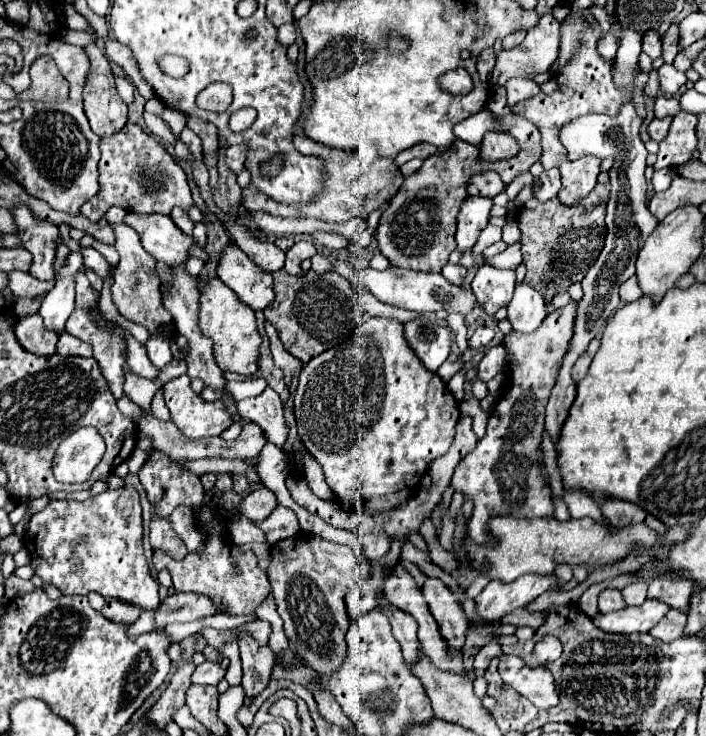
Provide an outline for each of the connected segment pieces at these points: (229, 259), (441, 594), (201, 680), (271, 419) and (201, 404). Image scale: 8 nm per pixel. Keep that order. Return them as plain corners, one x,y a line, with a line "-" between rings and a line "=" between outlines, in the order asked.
227,244
225,250
223,250
221,256
219,256
217,278
237,294
239,302
251,306
255,312
265,310
265,308
273,302
273,298
275,298
275,292
273,292
273,278
271,278
271,274
255,265
255,263
251,261
241,249
233,246
233,244
=
427,578
421,590
449,650
461,650
469,630
469,618
465,616
459,598
455,598
449,586
439,578
=
203,662
197,666
197,670
193,672
193,682
195,684
211,684
217,686
225,676
225,668
221,668
217,662
=
267,388
261,396
237,402
237,414
241,414
241,420
255,422
257,426
261,426
267,442
283,450
289,428
283,418
283,404
275,390
=
187,374
169,380
164,386
167,408
173,424
183,432
185,438
207,438
219,436
233,424
229,410
221,400
205,402
191,390
191,378

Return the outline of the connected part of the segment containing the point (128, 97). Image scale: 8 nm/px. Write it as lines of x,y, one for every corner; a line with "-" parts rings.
115,76
115,83
117,91
121,98
127,103
130,104
134,101
134,86
128,81
124,76

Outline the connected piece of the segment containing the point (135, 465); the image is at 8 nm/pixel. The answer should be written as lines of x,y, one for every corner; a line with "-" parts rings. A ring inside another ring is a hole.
135,448
135,450
133,450
133,454
131,454
131,458
127,458
129,472
131,472
131,474
137,474
137,472
141,470
141,466
143,466
145,458
149,458
149,454
147,454
147,452
143,452
143,450
139,450
139,448

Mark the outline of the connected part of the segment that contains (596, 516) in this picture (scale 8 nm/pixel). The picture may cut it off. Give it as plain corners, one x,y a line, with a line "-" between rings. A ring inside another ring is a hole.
565,492
563,496
565,504
569,506
569,512
571,512
571,518
583,518
583,516
589,516
597,522
605,522
603,520
603,514
599,510
599,506
593,502
593,498
589,494
579,494
579,492

